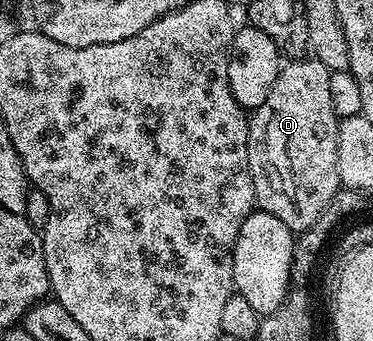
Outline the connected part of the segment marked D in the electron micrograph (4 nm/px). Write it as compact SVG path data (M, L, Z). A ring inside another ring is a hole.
M313 56L287 61L276 76L276 84L272 84L272 92L268 92L268 100L264 100L264 104L260 104L248 118L248 172L252 176L257 209L276 216L276 220L284 220L288 229L295 232L313 224L340 188L336 168L340 119L332 108L329 79L330 70Z

